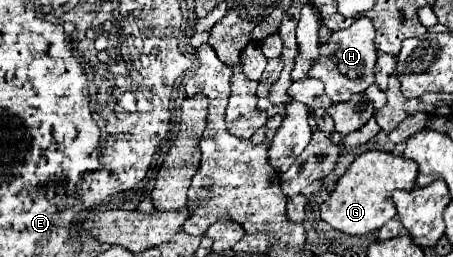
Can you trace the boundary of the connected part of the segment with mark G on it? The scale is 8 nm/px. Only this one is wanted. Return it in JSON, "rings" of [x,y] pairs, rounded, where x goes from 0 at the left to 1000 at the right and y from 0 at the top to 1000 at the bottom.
{"rings":[[[812,584],[795,599],[773,638],[773,654],[751,685],[720,786],[706,794],[706,840],[733,887],[759,911],[777,918],[817,911],[874,840],[874,802],[865,794],[865,747],[909,739],[918,724],[918,685],[923,685],[923,638],[914,623],[896,623],[887,607],[870,607],[839,584]]]}

